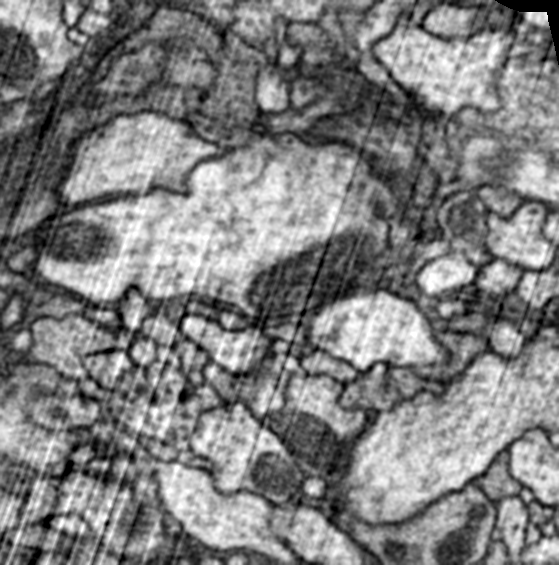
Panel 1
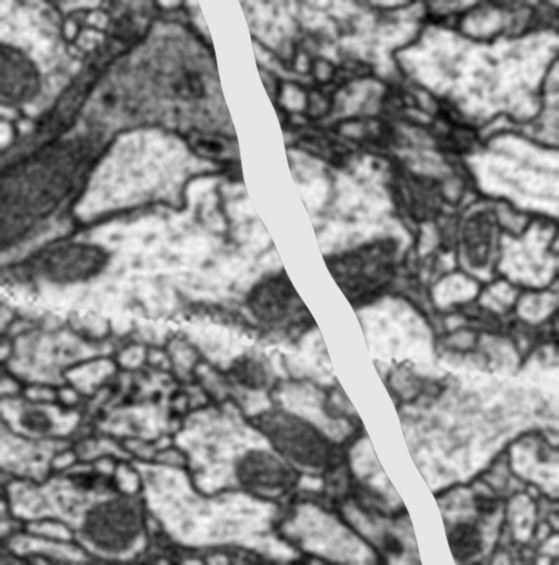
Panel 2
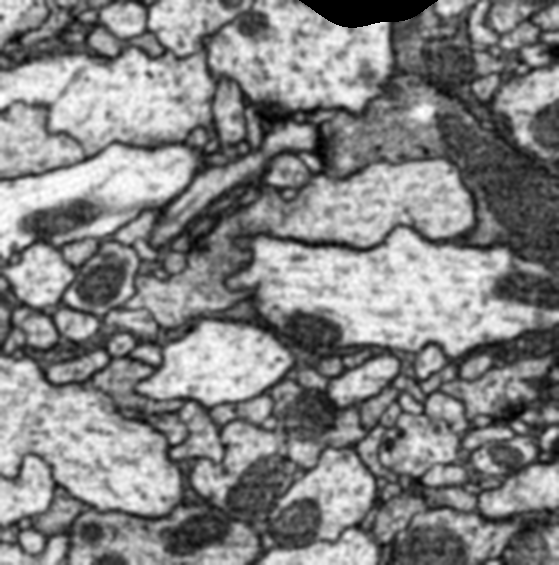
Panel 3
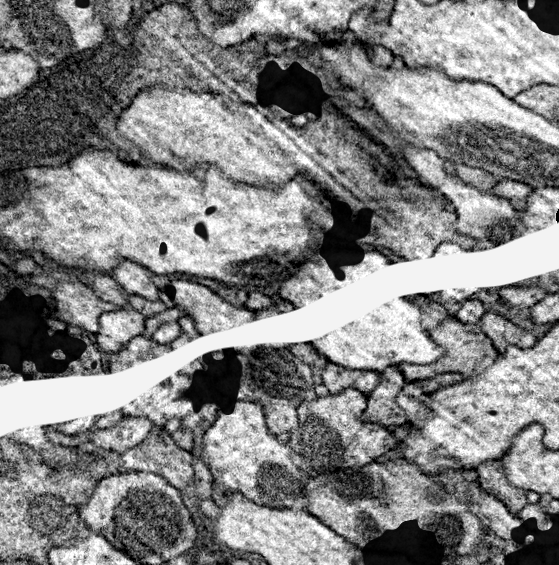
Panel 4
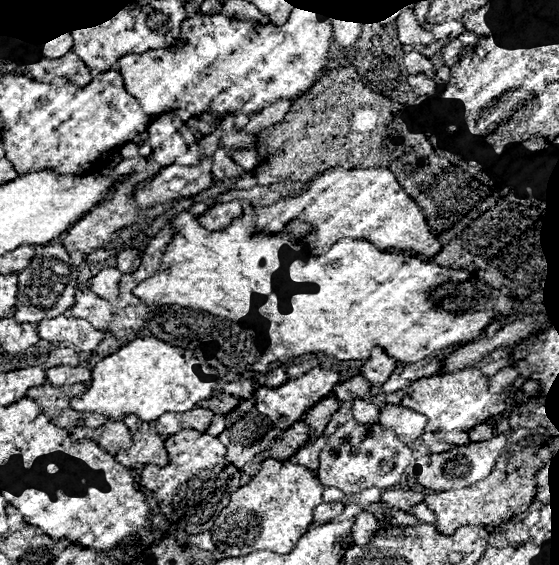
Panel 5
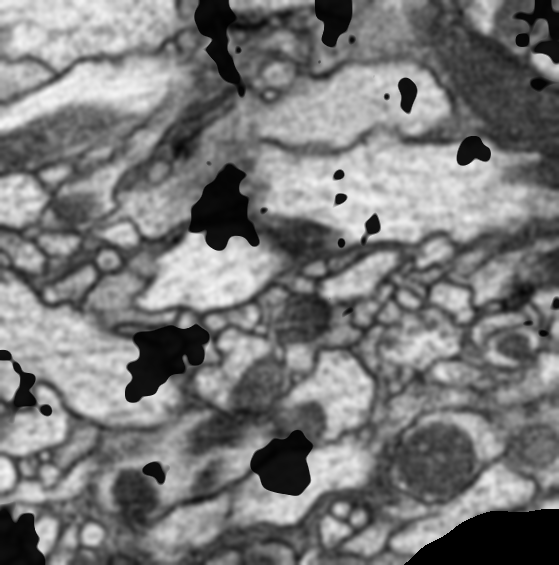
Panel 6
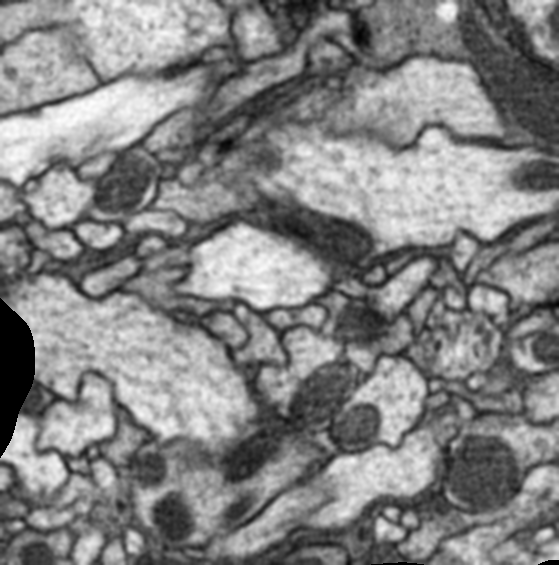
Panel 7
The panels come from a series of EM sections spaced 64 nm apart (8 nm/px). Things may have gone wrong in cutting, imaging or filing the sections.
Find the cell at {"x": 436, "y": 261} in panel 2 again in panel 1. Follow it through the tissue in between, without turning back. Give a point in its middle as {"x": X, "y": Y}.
{"x": 439, "y": 247}

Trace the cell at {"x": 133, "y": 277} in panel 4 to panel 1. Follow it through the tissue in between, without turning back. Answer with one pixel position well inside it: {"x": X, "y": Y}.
{"x": 132, "y": 310}

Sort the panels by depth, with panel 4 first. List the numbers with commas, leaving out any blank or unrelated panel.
4, 6, 3, 7, 5, 2, 1

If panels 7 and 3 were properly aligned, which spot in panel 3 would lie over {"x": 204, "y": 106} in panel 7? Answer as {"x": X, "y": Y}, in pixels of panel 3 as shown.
{"x": 177, "y": 197}

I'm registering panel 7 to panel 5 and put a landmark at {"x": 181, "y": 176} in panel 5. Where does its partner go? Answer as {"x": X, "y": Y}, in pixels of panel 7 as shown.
{"x": 271, "y": 66}

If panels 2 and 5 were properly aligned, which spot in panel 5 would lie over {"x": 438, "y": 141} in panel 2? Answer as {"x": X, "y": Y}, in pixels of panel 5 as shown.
{"x": 106, "y": 189}

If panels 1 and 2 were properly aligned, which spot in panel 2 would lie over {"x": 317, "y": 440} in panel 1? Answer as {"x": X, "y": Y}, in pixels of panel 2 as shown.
{"x": 308, "y": 440}

